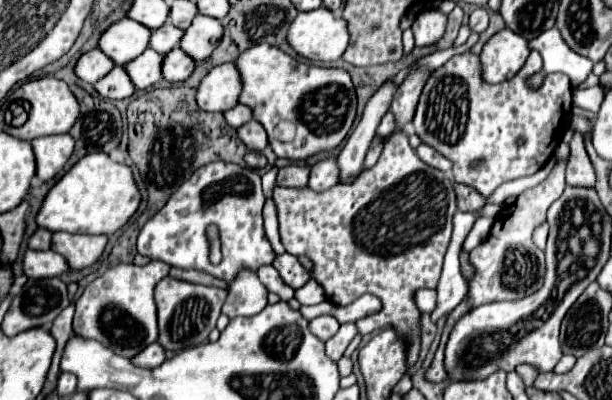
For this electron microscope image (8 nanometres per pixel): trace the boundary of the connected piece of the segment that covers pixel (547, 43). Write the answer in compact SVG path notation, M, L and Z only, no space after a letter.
M557 28L541 32L537 38L529 40L529 48L537 50L543 58L543 69L528 79L528 85L538 88L544 77L550 72L563 72L571 78L573 86L579 86L593 68L593 62L573 52L565 42L561 40L561 34Z

